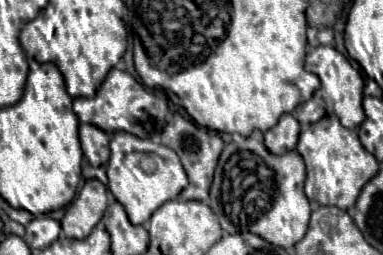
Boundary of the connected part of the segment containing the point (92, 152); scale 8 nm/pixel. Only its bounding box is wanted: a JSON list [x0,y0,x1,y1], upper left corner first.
[80,124,110,166]

